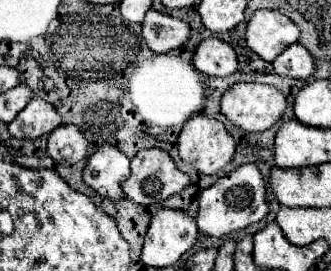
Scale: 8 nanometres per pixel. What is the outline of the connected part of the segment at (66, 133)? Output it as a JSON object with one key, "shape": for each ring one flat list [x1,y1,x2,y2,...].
{"shape":[[59,125,53,133,49,133,47,153,55,161,65,159,69,163,77,163,87,155,87,147,89,141,77,125]]}

